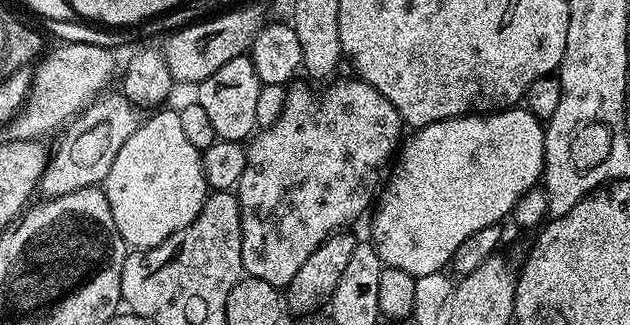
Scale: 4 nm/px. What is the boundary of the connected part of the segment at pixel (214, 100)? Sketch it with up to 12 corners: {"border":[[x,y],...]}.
{"border":[[248,56],[196,86],[220,140],[258,128],[263,86]]}

